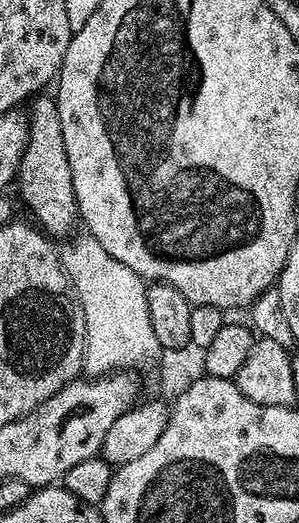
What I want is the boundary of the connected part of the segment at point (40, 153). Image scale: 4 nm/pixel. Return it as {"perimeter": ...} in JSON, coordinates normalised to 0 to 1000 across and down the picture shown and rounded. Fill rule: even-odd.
{"perimeter":[[[174,184],[147,185],[110,185],[100,195],[107,210],[94,237],[94,273],[67,308],[60,358],[84,390],[124,417],[117,423],[130,438],[177,457],[211,457],[261,432],[247,344],[234,337],[234,306],[221,306],[221,275],[207,268],[207,229],[194,229],[187,189]]]}

